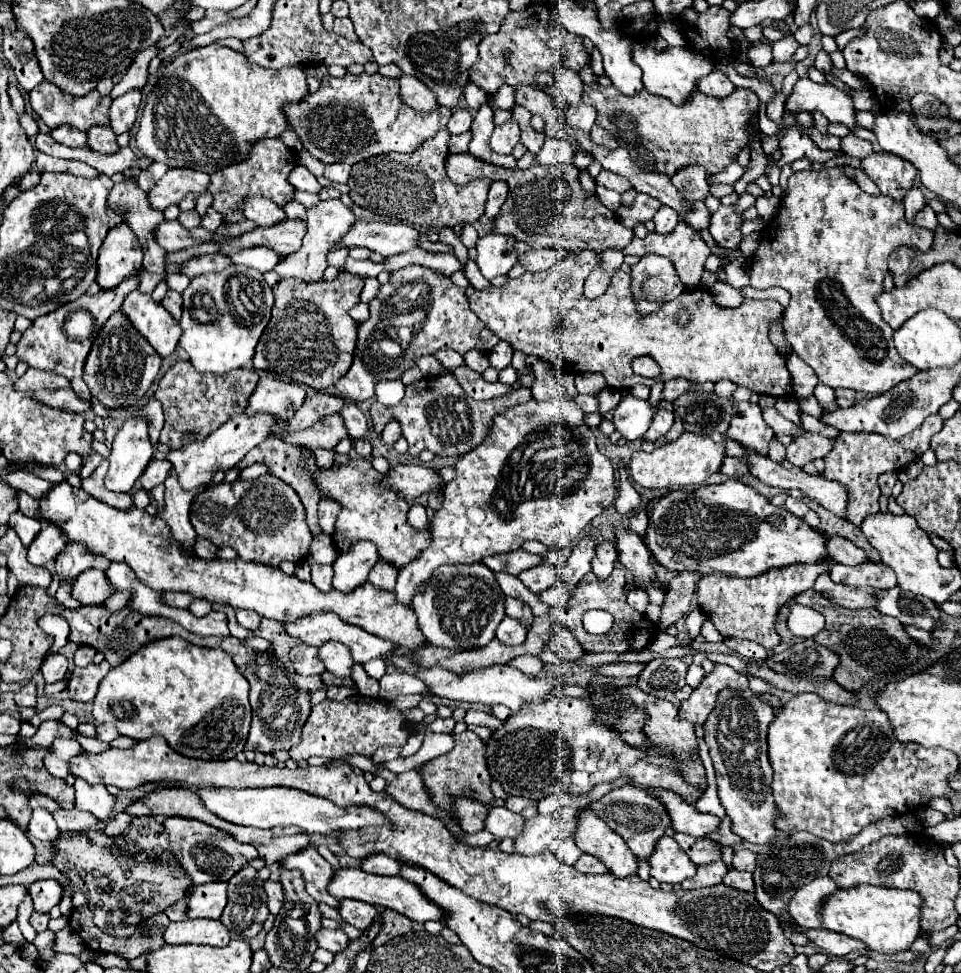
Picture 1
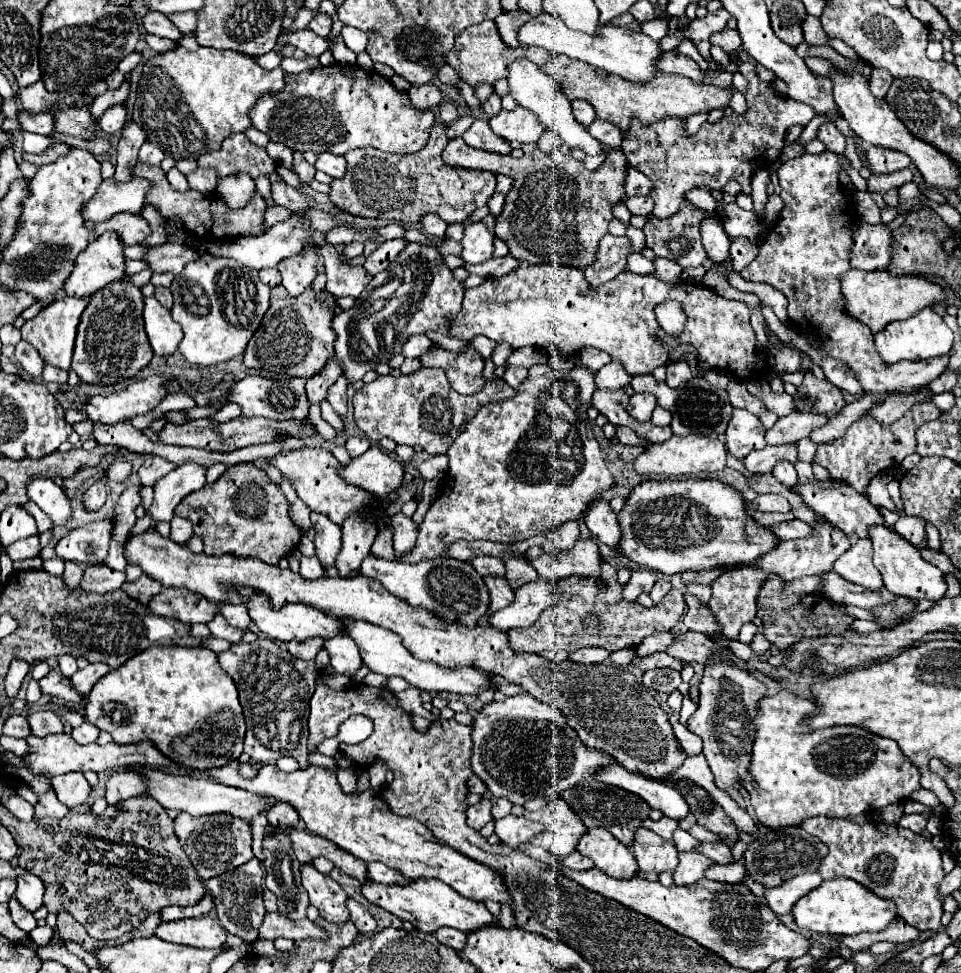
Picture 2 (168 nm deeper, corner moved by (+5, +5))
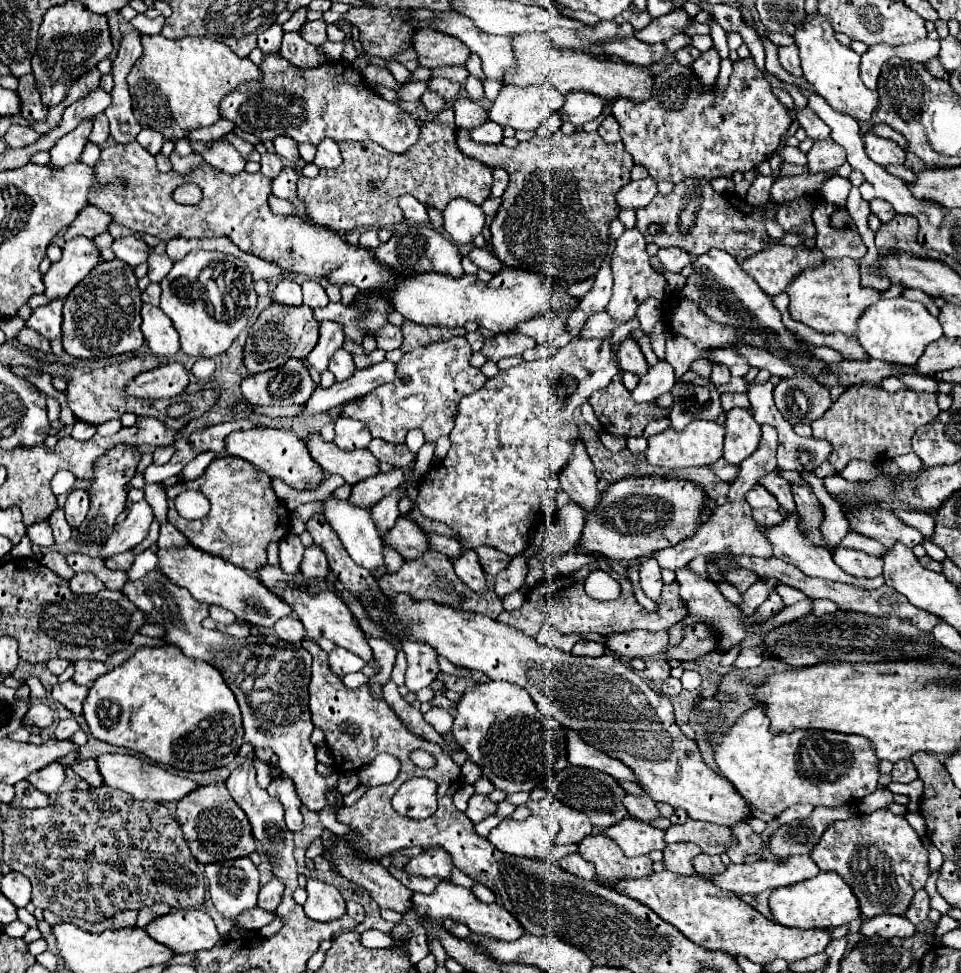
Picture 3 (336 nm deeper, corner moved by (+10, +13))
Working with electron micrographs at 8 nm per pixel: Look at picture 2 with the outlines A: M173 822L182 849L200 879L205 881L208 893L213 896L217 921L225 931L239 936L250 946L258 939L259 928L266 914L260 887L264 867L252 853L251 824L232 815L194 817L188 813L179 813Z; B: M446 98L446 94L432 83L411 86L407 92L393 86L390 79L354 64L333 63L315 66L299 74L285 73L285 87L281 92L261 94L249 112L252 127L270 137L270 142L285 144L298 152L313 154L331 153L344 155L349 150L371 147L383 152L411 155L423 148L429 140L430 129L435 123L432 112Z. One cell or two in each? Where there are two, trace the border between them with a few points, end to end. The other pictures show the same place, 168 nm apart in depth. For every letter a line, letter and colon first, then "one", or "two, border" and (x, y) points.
A: two, border (254, 857), (234, 869), (226, 870), (220, 875), (210, 877), (205, 881)
B: two, border (407, 92), (409, 101), (415, 107), (431, 111)

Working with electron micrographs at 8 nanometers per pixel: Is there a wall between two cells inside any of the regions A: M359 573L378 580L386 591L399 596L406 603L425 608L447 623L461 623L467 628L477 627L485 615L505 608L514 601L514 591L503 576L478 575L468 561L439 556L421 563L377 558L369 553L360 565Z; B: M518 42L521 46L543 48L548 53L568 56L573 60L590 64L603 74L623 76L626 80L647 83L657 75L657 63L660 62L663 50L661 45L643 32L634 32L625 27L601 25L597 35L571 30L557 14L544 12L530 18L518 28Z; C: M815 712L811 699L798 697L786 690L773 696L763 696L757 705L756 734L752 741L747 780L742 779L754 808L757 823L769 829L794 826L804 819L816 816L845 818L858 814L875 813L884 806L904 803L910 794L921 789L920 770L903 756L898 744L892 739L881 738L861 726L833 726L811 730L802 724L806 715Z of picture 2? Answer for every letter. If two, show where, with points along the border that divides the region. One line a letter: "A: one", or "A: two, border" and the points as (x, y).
A: two, border (483, 577), (482, 579), (489, 596), (489, 611)
B: one
C: one

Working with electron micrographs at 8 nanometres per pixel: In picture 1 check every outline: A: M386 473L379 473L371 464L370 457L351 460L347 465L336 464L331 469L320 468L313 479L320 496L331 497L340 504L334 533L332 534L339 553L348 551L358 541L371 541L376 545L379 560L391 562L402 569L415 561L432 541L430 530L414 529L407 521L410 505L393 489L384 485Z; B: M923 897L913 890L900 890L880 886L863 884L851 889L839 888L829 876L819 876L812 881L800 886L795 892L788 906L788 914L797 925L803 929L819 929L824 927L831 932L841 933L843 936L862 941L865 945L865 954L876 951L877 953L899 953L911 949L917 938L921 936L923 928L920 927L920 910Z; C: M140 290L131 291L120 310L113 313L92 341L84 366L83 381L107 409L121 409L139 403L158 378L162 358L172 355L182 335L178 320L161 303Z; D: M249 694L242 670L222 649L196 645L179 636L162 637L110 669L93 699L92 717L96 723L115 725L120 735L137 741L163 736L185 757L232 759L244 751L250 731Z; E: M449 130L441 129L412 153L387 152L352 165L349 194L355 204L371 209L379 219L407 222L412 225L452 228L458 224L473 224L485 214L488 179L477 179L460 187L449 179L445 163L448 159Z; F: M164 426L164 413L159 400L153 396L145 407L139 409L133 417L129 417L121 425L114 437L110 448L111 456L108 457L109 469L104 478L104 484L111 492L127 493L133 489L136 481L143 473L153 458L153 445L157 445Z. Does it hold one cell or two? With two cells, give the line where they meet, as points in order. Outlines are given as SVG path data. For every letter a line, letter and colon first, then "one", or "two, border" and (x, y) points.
A: one
B: two, border (839, 889), (823, 902), (820, 914), (822, 926)
C: two, border (120, 310), (134, 328), (162, 357)
D: one
E: one
F: two, border (134, 416), (144, 416), (149, 421), (149, 440), (153, 444)

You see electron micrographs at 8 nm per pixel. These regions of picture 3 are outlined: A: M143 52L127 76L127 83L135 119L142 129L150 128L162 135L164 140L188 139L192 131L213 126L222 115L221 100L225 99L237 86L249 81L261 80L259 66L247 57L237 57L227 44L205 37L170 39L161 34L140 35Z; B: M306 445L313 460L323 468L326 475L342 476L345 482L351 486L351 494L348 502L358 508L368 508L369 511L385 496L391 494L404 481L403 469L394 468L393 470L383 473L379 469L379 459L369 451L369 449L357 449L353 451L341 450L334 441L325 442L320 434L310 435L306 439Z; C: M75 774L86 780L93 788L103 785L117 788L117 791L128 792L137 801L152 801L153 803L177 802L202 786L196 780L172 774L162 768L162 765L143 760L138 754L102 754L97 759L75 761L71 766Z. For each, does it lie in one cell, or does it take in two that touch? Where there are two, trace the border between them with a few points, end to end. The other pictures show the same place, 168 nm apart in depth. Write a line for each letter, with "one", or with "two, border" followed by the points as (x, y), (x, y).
A: one
B: two, border (380, 473), (365, 477), (351, 486)
C: two, border (96, 759), (100, 772), (104, 784)

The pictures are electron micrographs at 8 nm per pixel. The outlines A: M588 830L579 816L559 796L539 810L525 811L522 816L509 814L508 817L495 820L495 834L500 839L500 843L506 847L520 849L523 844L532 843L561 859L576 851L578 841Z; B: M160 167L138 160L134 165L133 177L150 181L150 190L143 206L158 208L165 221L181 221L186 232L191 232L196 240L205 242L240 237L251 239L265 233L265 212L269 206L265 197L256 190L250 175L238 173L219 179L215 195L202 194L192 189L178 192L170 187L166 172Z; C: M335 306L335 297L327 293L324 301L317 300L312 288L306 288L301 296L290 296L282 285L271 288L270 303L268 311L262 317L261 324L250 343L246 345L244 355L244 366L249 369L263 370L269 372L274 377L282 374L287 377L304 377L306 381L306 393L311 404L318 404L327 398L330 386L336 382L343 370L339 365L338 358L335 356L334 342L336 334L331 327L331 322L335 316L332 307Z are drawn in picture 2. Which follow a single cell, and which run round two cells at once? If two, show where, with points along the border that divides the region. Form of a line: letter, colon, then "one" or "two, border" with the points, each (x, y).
A: two, border (522, 815), (537, 821), (542, 826), (541, 831), (529, 842)
B: two, border (256, 190), (244, 206), (235, 209), (229, 207), (217, 195), (214, 195)
C: two, border (334, 355), (325, 362), (324, 366), (316, 374), (311, 375), (307, 379)

